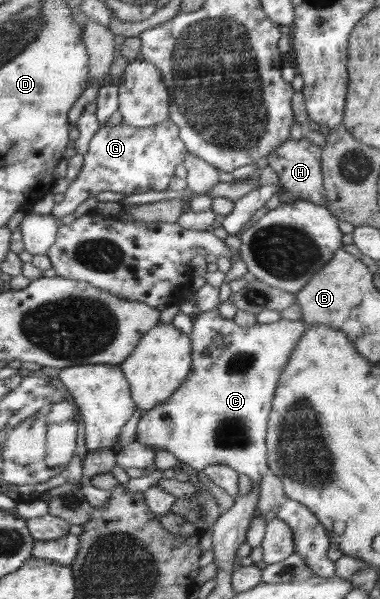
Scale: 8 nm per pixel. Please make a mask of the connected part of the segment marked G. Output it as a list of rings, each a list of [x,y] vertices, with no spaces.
[[[171,118],[151,127],[135,127],[125,120],[117,125],[103,126],[90,143],[85,166],[76,182],[65,194],[65,201],[57,204],[52,214],[60,220],[73,214],[86,200],[102,192],[112,191],[127,195],[146,192],[162,192],[170,188],[178,166],[183,165],[189,154],[181,139],[178,123]]]

